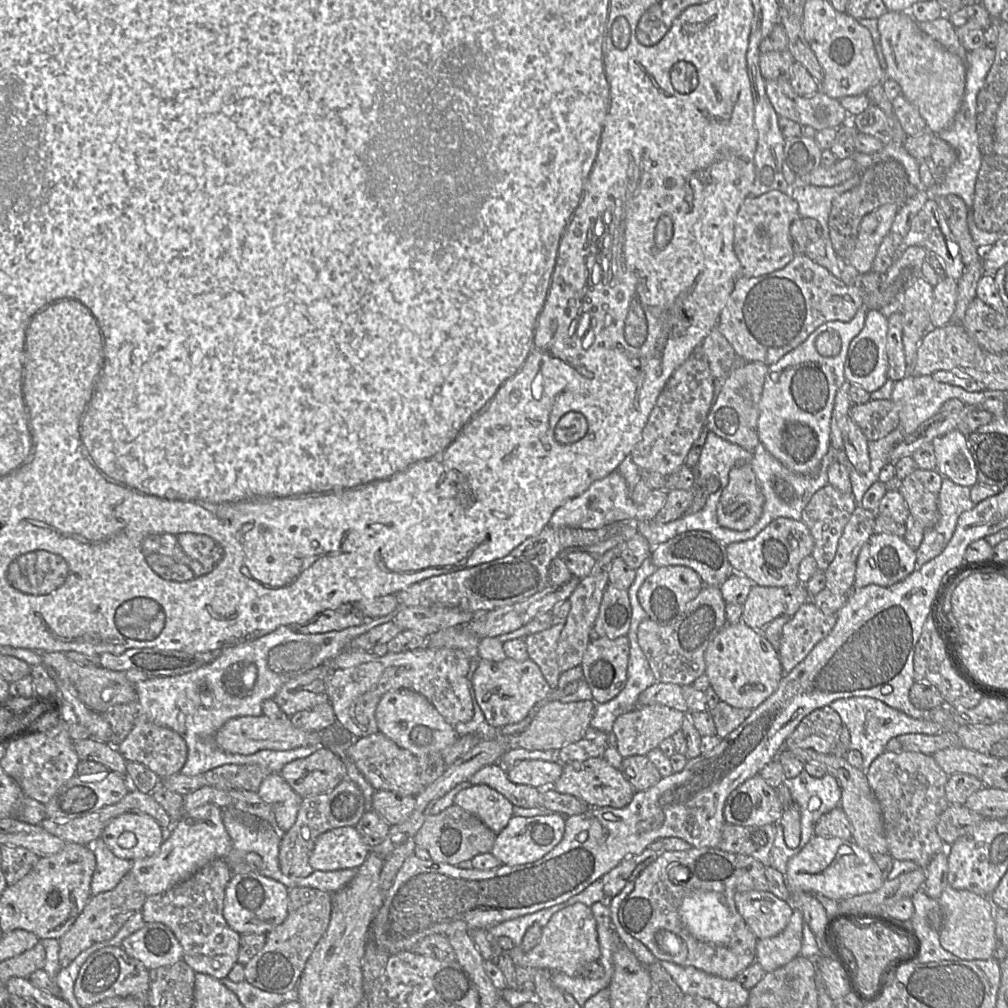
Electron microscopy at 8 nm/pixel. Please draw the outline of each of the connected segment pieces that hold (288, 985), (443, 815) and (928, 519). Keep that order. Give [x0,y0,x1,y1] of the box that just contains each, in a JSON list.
[[245,889,331,996],[414,805,496,866],[899,468,943,528]]

